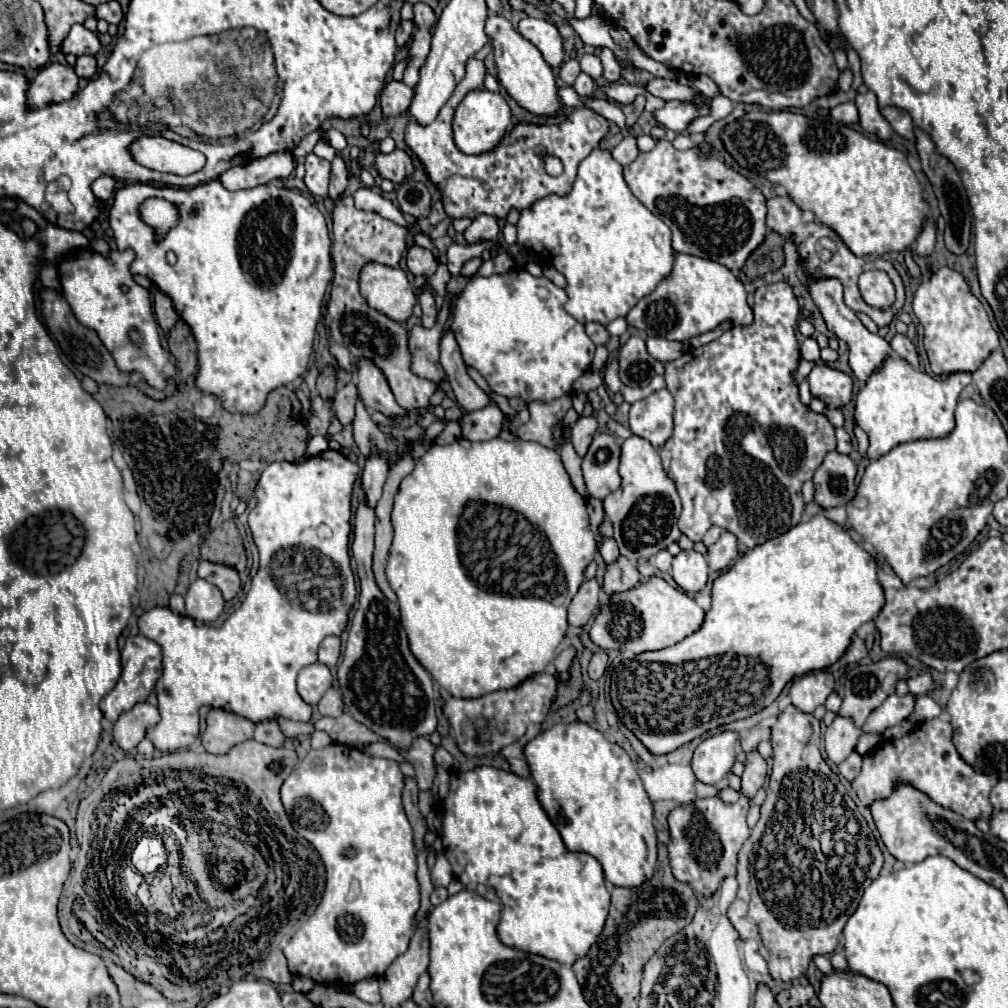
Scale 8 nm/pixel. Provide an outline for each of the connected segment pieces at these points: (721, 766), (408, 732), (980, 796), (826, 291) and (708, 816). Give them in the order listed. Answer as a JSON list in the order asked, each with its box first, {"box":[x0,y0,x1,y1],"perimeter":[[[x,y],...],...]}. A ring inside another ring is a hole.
[{"box":[693,730,739,784],"perimeter":[[[723,730],[715,736],[705,738],[693,754],[693,772],[703,784],[721,782],[735,762],[735,744],[739,742],[739,734],[733,730]]]},{"box":[337,494,437,750],"perimeter":[[[361,494],[355,510],[355,530],[353,530],[355,536],[351,544],[351,552],[357,562],[361,592],[359,592],[359,606],[355,610],[345,646],[345,656],[337,670],[337,678],[349,714],[357,722],[365,724],[369,730],[387,738],[393,748],[401,750],[401,748],[409,748],[415,738],[429,736],[431,732],[435,732],[437,726],[435,692],[433,692],[431,676],[409,650],[407,634],[399,622],[397,604],[389,602],[375,584],[371,572],[373,532],[375,532],[373,520],[375,520],[375,512],[371,510],[371,506],[367,506]]]},{"box":[853,718,993,820],"perimeter":[[[933,718],[921,726],[917,726],[905,738],[895,742],[885,742],[875,748],[871,754],[863,758],[861,774],[853,780],[853,790],[857,792],[859,800],[869,806],[877,798],[887,798],[897,784],[911,782],[915,788],[931,796],[943,808],[949,808],[967,820],[987,818],[991,816],[993,808],[989,802],[989,792],[993,788],[993,780],[975,772],[967,762],[961,760],[953,742],[953,726],[945,720]]]},{"box":[803,278,893,382],"perimeter":[[[803,278],[803,284],[809,288],[817,308],[821,310],[825,322],[827,322],[827,328],[841,340],[845,340],[849,344],[849,366],[853,368],[855,376],[861,380],[861,382],[867,382],[867,378],[881,368],[881,364],[893,354],[889,342],[885,338],[881,338],[879,334],[871,334],[863,324],[861,320],[857,318],[855,312],[851,312],[845,302],[843,302],[843,286],[839,280],[835,278],[825,278],[825,280],[809,280],[809,278]]]},{"box":[669,796,749,896],"perimeter":[[[719,796],[695,800],[691,806],[681,806],[669,814],[669,860],[677,880],[687,882],[697,896],[711,896],[723,878],[733,876],[737,868],[737,852],[749,838],[745,822],[749,802],[741,796],[735,804],[727,806]]]}]

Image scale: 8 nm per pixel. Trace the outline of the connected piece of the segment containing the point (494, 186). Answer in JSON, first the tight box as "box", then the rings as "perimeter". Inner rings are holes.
{"box":[405,58,609,218],"perimeter":[[[469,58],[467,62],[467,74],[465,78],[457,84],[453,96],[447,100],[447,104],[441,108],[439,116],[429,124],[429,126],[419,126],[417,122],[409,122],[407,128],[405,128],[405,144],[413,150],[413,154],[421,160],[423,164],[423,170],[429,178],[429,182],[441,192],[441,200],[443,200],[443,208],[447,212],[449,218],[475,218],[479,214],[489,214],[489,216],[495,216],[495,218],[505,218],[507,212],[511,208],[517,208],[517,210],[525,210],[529,208],[533,202],[549,196],[549,194],[559,194],[559,196],[565,196],[567,192],[571,192],[571,186],[575,182],[575,176],[577,176],[577,166],[579,162],[599,144],[599,140],[609,132],[609,120],[603,118],[601,114],[593,112],[591,108],[587,106],[579,106],[575,108],[571,114],[565,116],[563,122],[559,124],[529,124],[529,122],[519,122],[517,126],[513,126],[511,132],[505,134],[505,138],[489,152],[483,152],[479,156],[467,156],[463,152],[459,152],[459,148],[455,146],[453,142],[453,132],[451,132],[451,120],[453,120],[453,114],[455,114],[455,106],[465,98],[467,92],[471,90],[479,90],[479,88],[485,88],[483,80],[485,80],[485,74],[487,74],[487,68],[481,60],[477,58]],[[539,150],[547,150],[549,154],[561,158],[565,170],[561,176],[547,176],[545,168],[543,168],[543,162],[539,158]]]}

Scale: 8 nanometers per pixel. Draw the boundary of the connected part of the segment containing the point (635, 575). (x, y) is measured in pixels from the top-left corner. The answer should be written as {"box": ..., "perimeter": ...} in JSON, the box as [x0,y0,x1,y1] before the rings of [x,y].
{"box":[603,556,641,594],"perimeter":[[[619,556],[619,560],[615,560],[615,564],[605,566],[603,590],[607,594],[623,592],[623,590],[629,590],[629,588],[637,586],[639,580],[641,580],[641,574],[637,572],[635,562],[627,560],[625,556]]]}

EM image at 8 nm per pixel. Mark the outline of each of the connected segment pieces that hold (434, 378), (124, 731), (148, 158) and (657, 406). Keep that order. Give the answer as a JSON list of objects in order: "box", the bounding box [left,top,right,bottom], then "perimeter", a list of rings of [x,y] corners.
[{"box":[409,294,451,384],"perimeter":[[[451,294],[445,296],[445,306],[439,314],[439,320],[433,328],[423,328],[423,326],[413,326],[409,328],[409,352],[411,352],[411,370],[413,374],[427,378],[431,382],[441,384],[445,380],[445,372],[439,364],[439,340],[441,340],[441,330],[443,324],[449,316],[451,310]]]},{"box":[113,702,161,750],"perimeter":[[[149,702],[135,704],[129,712],[123,712],[115,726],[113,726],[113,738],[123,750],[133,750],[143,738],[145,730],[149,726],[155,726],[161,720],[157,706],[151,706]]]},{"box":[129,136,205,176],"perimeter":[[[141,136],[129,144],[135,162],[145,168],[187,176],[203,168],[205,156],[189,146],[177,144],[163,136]]]},{"box":[629,388,675,450],"perimeter":[[[667,388],[635,402],[629,410],[631,432],[649,440],[659,450],[673,432],[673,404],[675,400]]]}]

